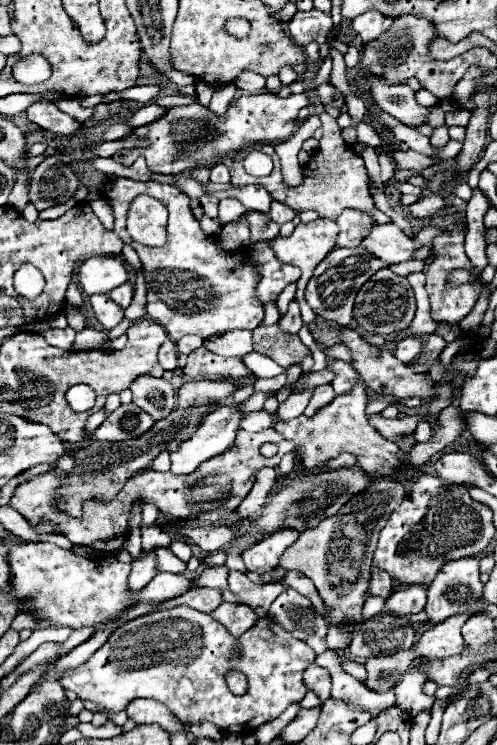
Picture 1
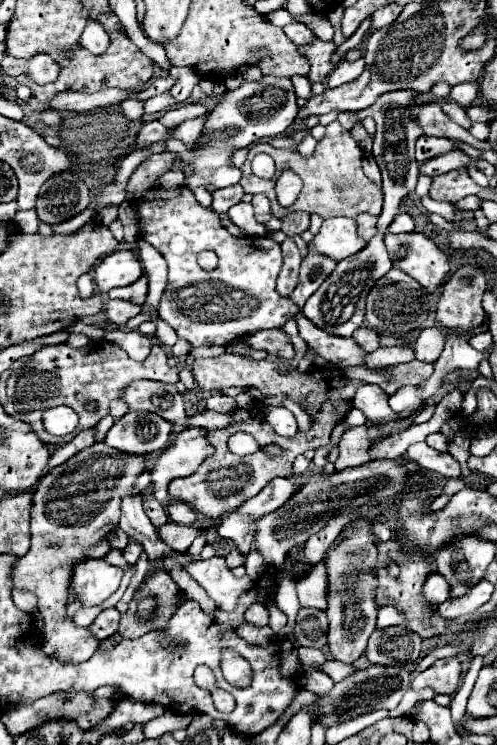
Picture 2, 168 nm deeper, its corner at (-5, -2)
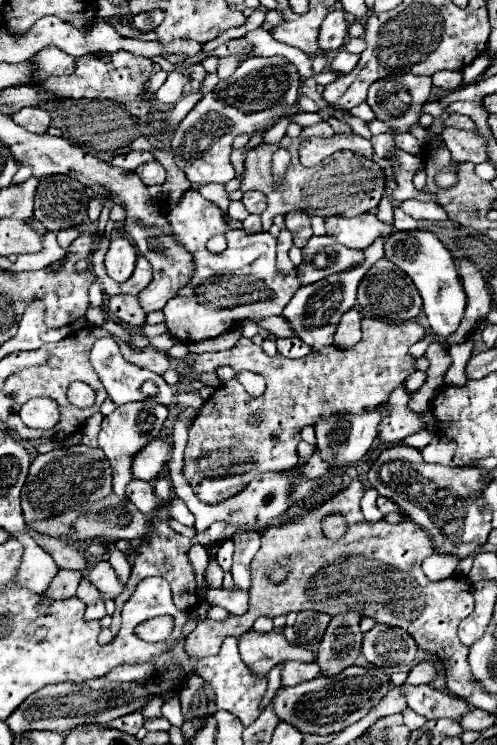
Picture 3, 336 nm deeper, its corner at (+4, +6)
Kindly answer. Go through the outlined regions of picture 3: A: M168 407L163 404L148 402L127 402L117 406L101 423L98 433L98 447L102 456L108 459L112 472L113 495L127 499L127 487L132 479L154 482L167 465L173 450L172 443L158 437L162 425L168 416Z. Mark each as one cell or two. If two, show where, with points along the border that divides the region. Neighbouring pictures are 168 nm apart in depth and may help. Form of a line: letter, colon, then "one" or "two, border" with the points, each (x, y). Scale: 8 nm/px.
A: two, border (157, 437), (148, 442), (134, 456), (131, 464), (133, 478)

